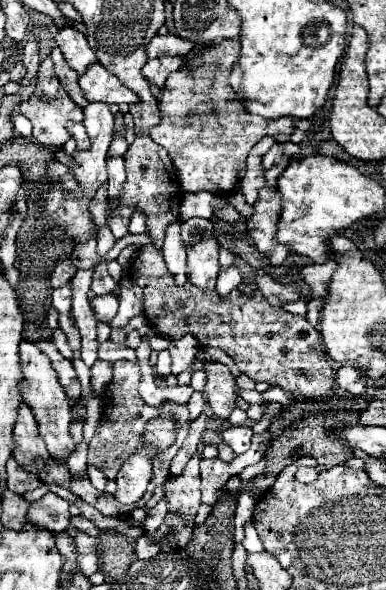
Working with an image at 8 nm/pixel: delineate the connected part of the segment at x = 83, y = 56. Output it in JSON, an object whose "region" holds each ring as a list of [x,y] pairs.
{"region":[[[63,28],[63,30],[59,30],[53,36],[53,40],[55,40],[57,48],[63,52],[67,64],[77,74],[83,74],[87,70],[87,66],[97,60],[95,52],[87,44],[87,38],[81,32],[77,32],[75,28]]]}

